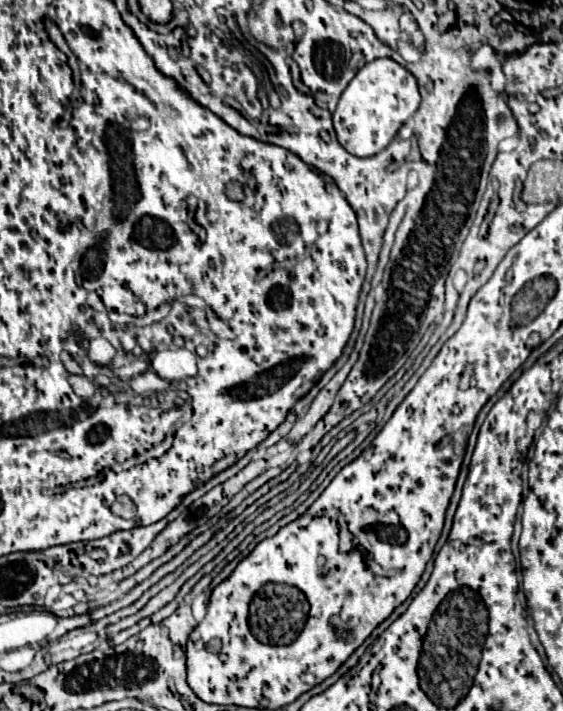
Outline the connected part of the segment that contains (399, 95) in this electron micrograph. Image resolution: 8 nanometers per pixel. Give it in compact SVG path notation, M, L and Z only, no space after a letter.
M378 58L358 70L354 80L342 92L332 114L334 130L340 144L362 158L382 152L396 136L398 128L414 116L420 106L420 94L414 76L390 58Z

